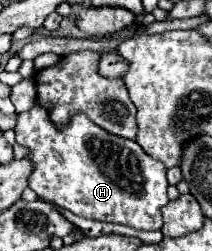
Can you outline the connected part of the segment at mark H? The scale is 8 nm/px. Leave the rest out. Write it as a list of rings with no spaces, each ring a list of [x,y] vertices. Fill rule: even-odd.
[[[34,104],[28,112],[18,114],[16,122],[16,142],[24,148],[28,148],[28,160],[32,162],[32,174],[28,178],[30,188],[46,202],[54,202],[66,210],[70,210],[76,216],[100,220],[100,222],[114,222],[132,226],[136,230],[160,230],[162,228],[162,214],[160,208],[168,204],[166,196],[166,166],[162,166],[158,160],[150,158],[134,140],[118,138],[102,128],[96,128],[96,124],[86,114],[74,114],[70,122],[62,128],[58,128],[44,104]]]

